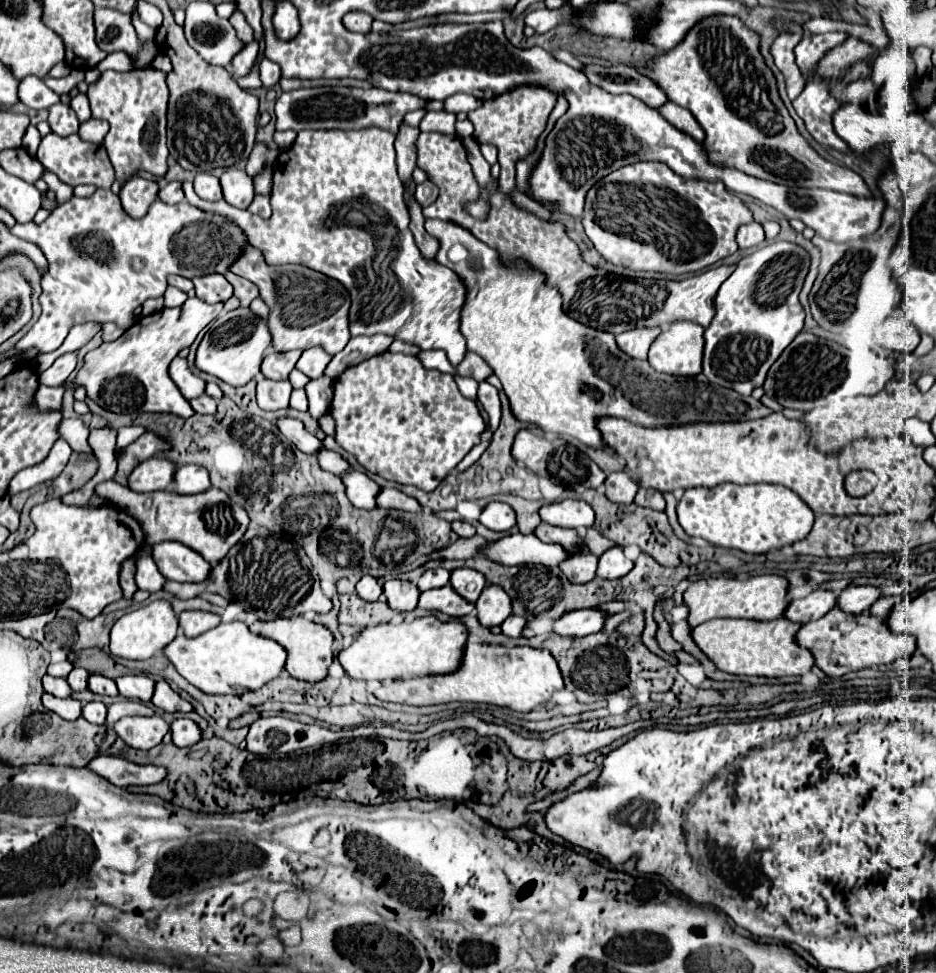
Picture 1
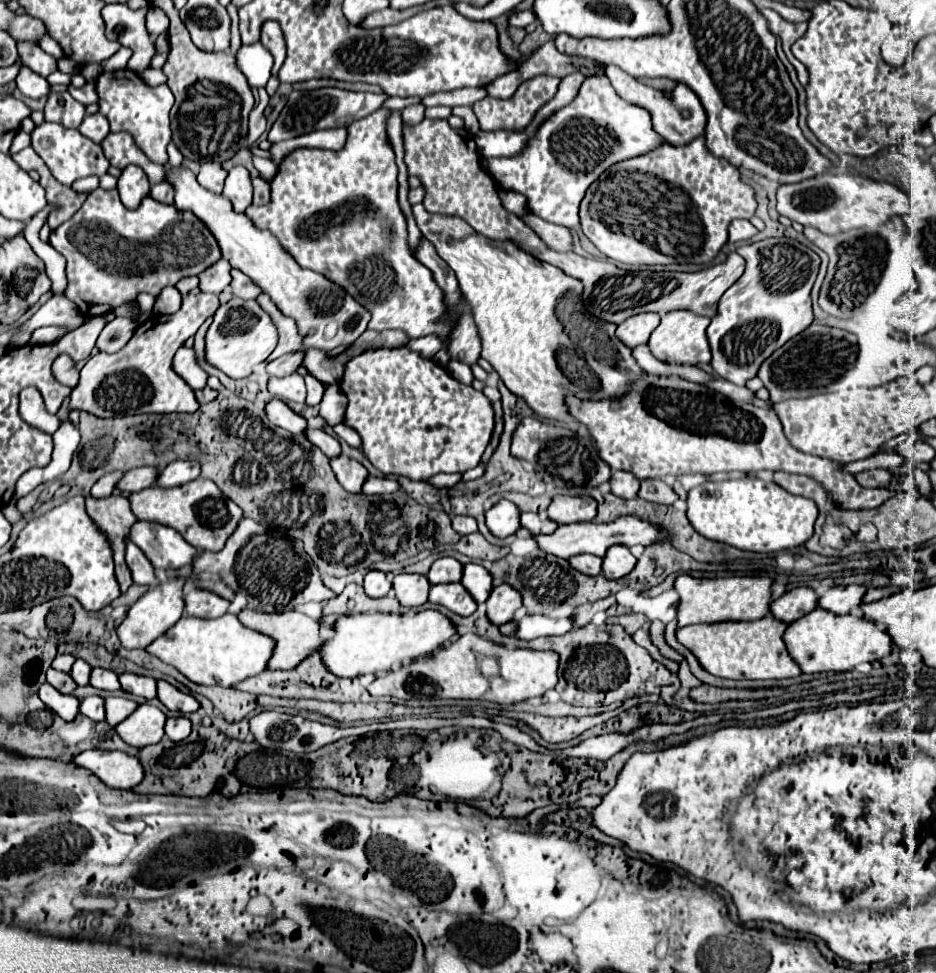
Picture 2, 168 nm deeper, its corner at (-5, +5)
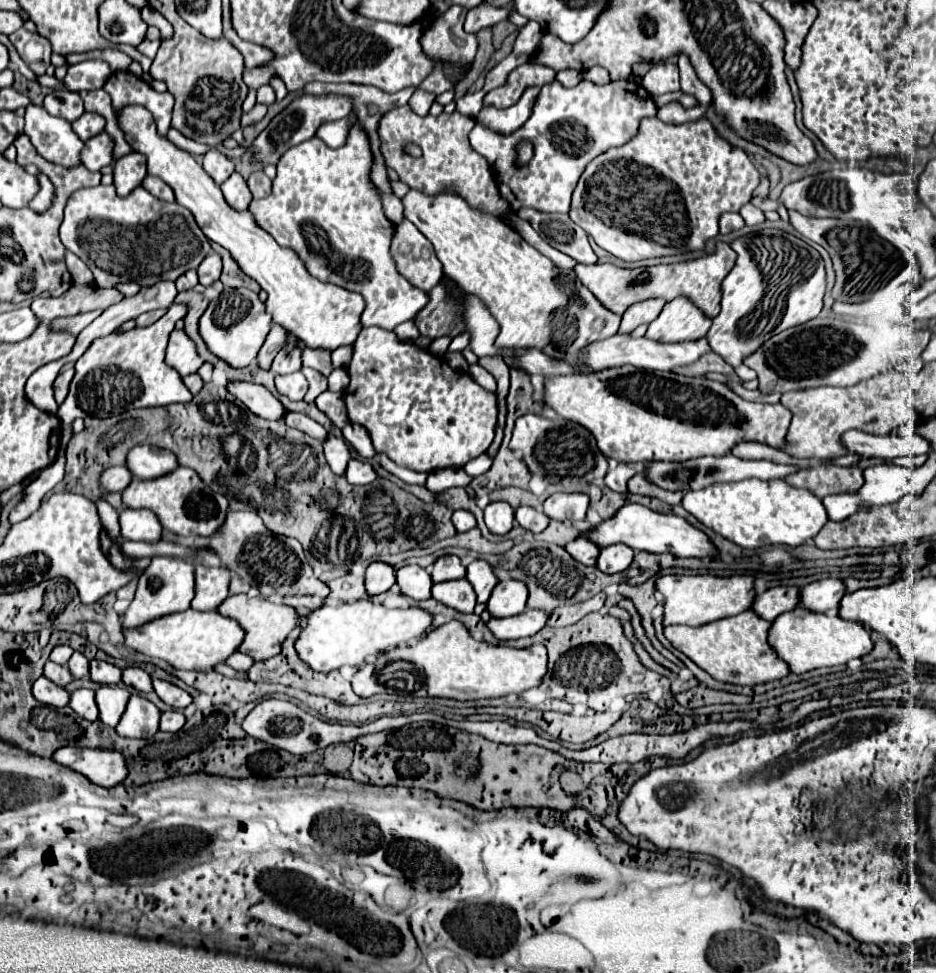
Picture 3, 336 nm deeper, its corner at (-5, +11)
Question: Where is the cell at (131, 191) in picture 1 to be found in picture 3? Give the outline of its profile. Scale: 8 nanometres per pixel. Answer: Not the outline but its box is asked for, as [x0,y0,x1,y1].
[114,153,146,197]

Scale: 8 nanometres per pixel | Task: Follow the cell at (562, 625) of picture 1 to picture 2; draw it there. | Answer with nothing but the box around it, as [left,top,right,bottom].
[518,615,574,639]

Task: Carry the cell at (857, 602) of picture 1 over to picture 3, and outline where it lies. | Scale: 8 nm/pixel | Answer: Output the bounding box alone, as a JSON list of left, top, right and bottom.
[800,579,844,613]

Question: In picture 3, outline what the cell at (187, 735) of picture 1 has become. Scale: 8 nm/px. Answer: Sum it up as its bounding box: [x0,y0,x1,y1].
[160,711,186,733]

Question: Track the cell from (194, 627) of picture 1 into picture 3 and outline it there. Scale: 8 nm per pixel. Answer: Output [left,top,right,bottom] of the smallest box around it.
[192,565,230,611]

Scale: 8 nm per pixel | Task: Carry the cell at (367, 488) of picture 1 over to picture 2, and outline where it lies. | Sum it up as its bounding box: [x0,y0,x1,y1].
[330,455,368,493]

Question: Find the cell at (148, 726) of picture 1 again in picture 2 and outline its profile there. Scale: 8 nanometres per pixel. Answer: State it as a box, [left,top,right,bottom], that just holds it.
[116,703,166,749]

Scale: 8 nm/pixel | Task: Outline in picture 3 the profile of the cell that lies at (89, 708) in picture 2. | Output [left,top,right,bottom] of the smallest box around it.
[70,689,98,721]

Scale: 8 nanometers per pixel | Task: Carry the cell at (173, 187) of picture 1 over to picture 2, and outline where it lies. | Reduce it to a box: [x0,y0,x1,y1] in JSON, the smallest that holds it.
[150,183,174,203]

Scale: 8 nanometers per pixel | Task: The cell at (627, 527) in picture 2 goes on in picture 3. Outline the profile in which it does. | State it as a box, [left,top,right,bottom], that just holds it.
[584,505,718,559]

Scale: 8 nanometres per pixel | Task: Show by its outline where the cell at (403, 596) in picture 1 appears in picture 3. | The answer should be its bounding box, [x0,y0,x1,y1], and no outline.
[396,565,432,601]

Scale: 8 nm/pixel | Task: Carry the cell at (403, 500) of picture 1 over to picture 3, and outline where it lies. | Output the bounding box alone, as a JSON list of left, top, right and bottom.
[344,459,376,485]

